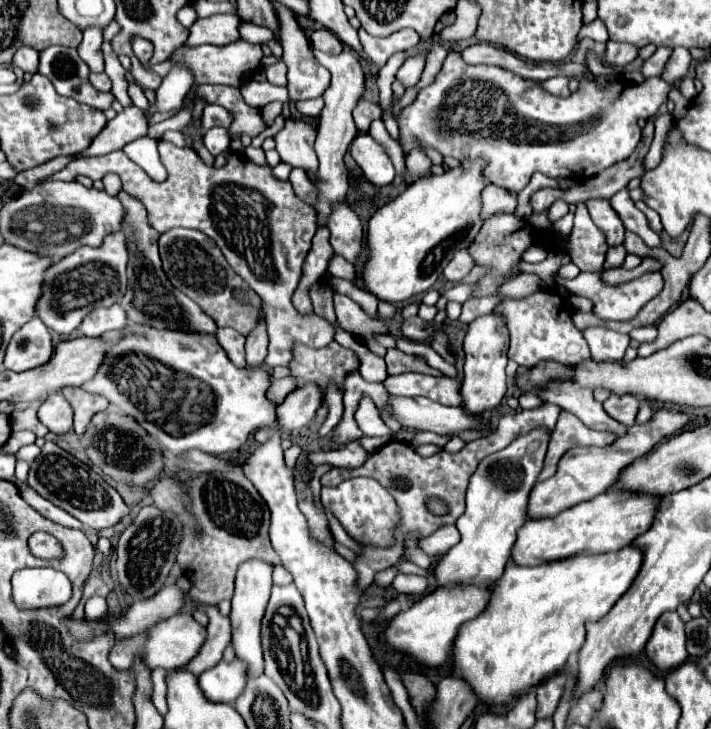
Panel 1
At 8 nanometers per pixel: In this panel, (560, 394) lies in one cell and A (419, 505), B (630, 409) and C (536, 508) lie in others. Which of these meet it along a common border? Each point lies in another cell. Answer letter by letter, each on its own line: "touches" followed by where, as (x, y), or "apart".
A: touches (554, 404)
B: touches (613, 417)
C: touches (624, 435)

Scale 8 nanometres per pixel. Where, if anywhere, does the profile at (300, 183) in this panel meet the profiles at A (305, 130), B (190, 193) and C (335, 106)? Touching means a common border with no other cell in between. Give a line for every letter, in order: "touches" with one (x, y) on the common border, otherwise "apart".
A: touches (305, 172)
B: touches (297, 195)
C: touches (317, 191)

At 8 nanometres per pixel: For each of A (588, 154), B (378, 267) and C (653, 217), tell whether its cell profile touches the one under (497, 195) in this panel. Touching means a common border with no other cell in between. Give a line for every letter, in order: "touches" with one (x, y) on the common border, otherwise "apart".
A: touches (502, 187)
B: touches (480, 203)
C: apart

